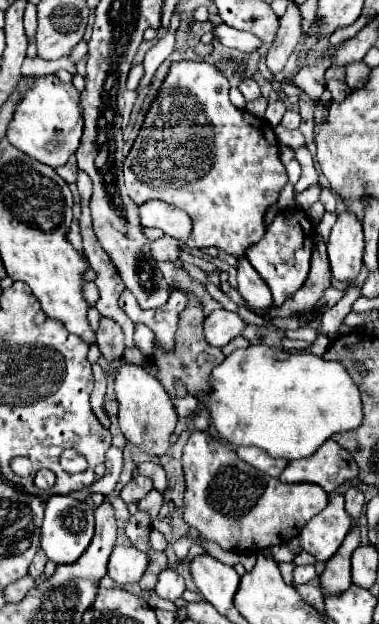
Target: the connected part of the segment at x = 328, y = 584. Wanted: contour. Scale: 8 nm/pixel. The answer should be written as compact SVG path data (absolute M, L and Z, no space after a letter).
M354 526L344 538L338 552L326 562L326 570L320 576L320 584L324 592L330 592L330 594L344 592L346 586L352 582L350 556L358 546L360 546L360 528Z

